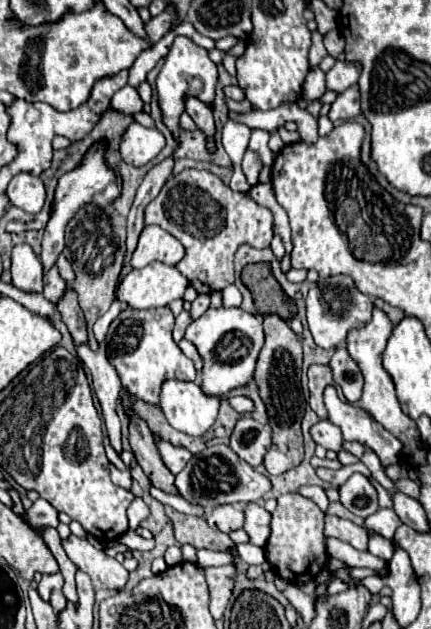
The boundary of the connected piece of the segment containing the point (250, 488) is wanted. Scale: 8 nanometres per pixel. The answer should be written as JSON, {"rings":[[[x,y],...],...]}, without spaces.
{"rings":[[[213,445],[201,451],[201,457],[193,455],[185,469],[175,475],[175,483],[179,497],[187,499],[193,505],[201,505],[203,509],[213,509],[223,503],[233,505],[259,501],[271,489],[269,479],[255,471],[251,465],[247,465],[243,459],[239,459],[229,445]]]}

